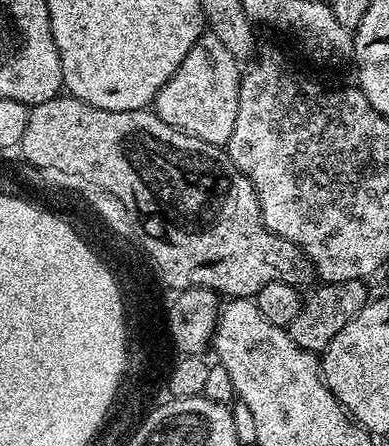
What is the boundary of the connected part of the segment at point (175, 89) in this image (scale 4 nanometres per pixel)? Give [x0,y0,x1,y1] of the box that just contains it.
[155,34,243,145]

